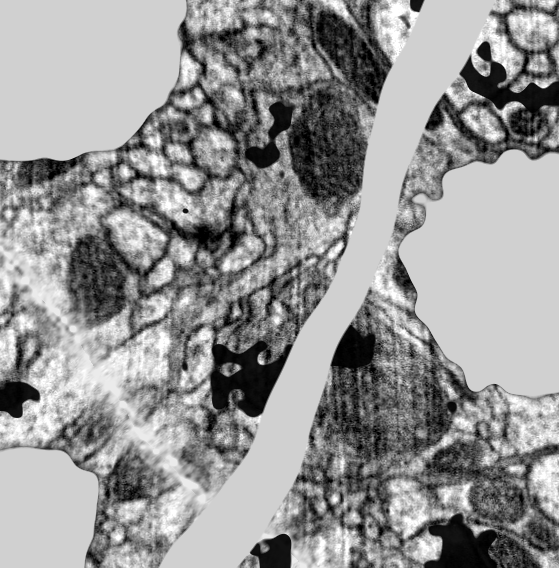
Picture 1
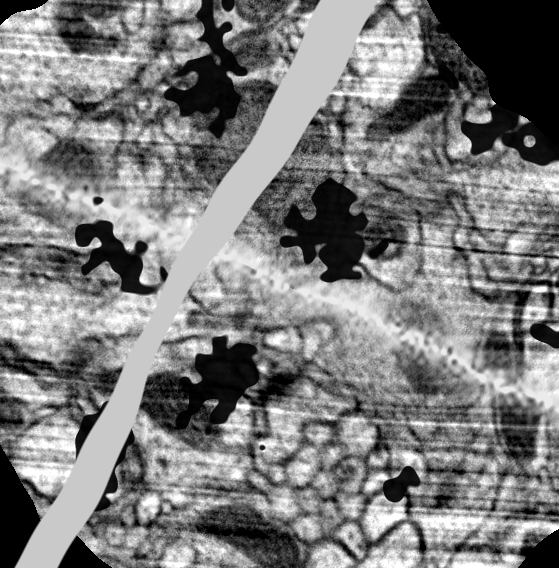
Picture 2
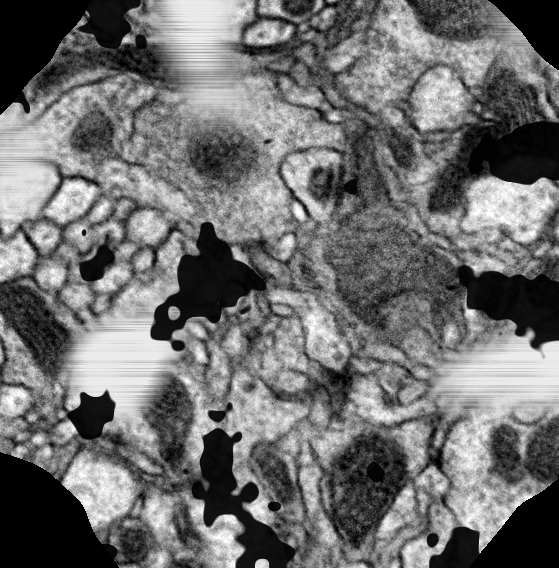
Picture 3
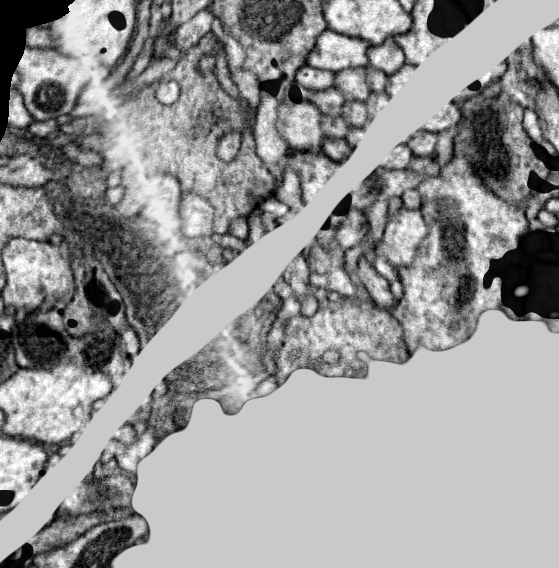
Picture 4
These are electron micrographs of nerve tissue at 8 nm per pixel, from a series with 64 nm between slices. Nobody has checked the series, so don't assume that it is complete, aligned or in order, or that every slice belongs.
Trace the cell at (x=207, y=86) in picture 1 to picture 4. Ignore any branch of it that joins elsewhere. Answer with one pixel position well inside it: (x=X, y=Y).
(x=272, y=150)

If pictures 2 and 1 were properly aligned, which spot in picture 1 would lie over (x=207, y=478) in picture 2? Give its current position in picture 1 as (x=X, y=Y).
(x=61, y=205)

